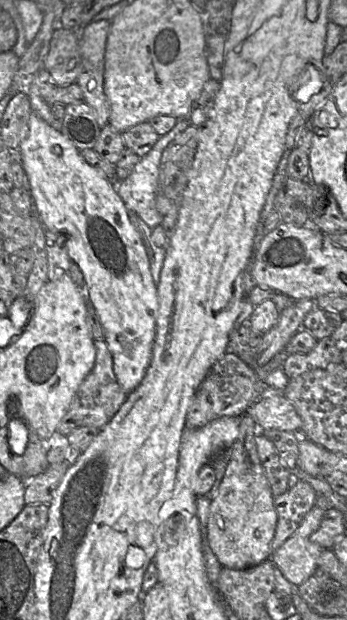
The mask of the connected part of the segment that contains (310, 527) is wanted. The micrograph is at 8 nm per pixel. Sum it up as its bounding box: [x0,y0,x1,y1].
[271,496,329,586]

